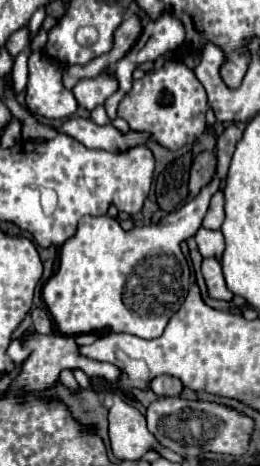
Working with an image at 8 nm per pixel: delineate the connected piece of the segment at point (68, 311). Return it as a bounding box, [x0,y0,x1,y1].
[43,124,243,338]

